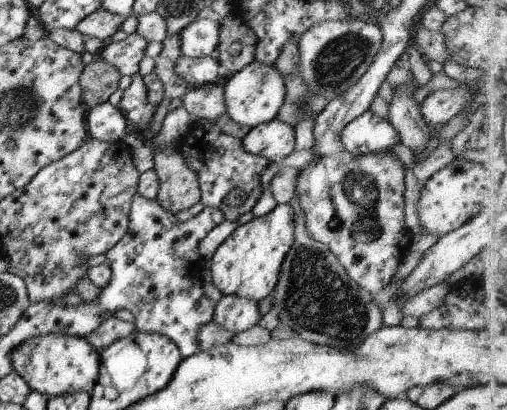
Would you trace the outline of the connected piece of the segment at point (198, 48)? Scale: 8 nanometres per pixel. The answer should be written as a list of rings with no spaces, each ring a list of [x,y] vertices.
[[[195,19],[178,32],[181,55],[189,58],[215,57],[219,22],[209,19]]]

